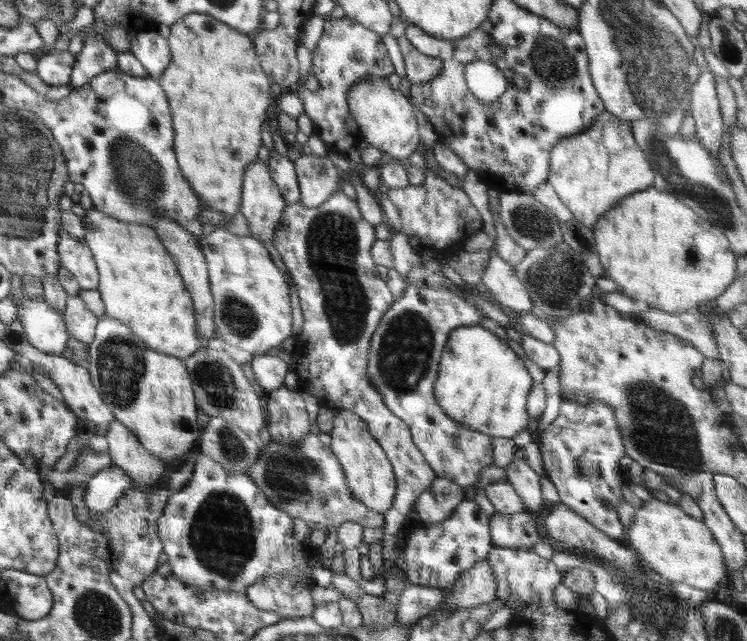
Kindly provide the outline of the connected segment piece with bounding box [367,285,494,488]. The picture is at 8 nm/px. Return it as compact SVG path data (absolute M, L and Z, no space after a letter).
M409 285L402 297L393 303L380 320L380 325L370 343L367 365L370 380L382 396L384 404L410 428L412 441L422 452L430 467L434 469L436 476L449 478L463 488L493 475L492 437L471 428L463 428L449 418L436 401L434 384L440 371L439 363L443 346L451 332L465 325L478 325L483 315L481 312L466 299L455 296L448 288L436 290L427 285L421 287Z

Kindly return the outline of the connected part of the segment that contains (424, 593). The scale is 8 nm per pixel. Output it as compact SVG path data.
M408 583L401 591L396 621L400 625L413 625L422 616L434 612L444 598L444 589Z

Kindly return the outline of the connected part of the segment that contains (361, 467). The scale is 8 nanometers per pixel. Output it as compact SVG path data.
M337 410L333 421L330 448L346 475L346 484L352 496L356 497L364 506L385 513L394 502L396 496L396 480L391 462L369 432L368 424L350 411Z

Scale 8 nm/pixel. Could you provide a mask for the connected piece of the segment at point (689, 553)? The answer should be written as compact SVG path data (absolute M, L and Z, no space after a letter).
M656 495L649 501L641 502L635 509L634 521L626 527L626 543L634 548L643 559L646 568L656 571L659 575L673 583L684 582L688 586L711 592L728 571L723 559L723 552L712 532L697 518L686 514L677 504L669 502L661 495Z

